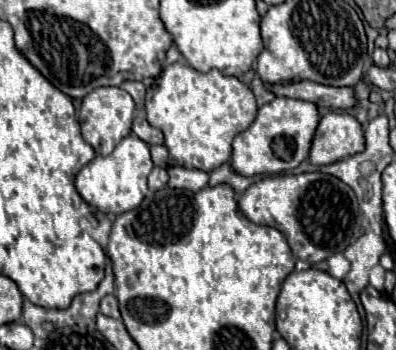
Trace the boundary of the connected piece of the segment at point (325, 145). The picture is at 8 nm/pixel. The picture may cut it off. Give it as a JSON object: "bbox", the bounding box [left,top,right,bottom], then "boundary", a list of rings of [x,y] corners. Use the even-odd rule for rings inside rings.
{"bbox":[310,112,364,164],"boundary":[[[330,112],[322,116],[310,150],[312,164],[332,164],[340,158],[364,150],[364,132],[360,122],[350,114]]]}

